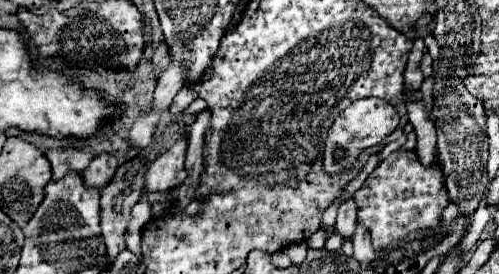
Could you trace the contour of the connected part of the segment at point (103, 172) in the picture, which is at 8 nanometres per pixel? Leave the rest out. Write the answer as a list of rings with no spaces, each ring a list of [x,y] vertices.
[[[102,153],[102,155],[98,155],[98,157],[90,163],[90,167],[82,173],[84,185],[86,185],[88,189],[90,189],[90,187],[102,189],[102,187],[106,187],[106,185],[112,181],[116,169],[118,169],[118,159]]]

